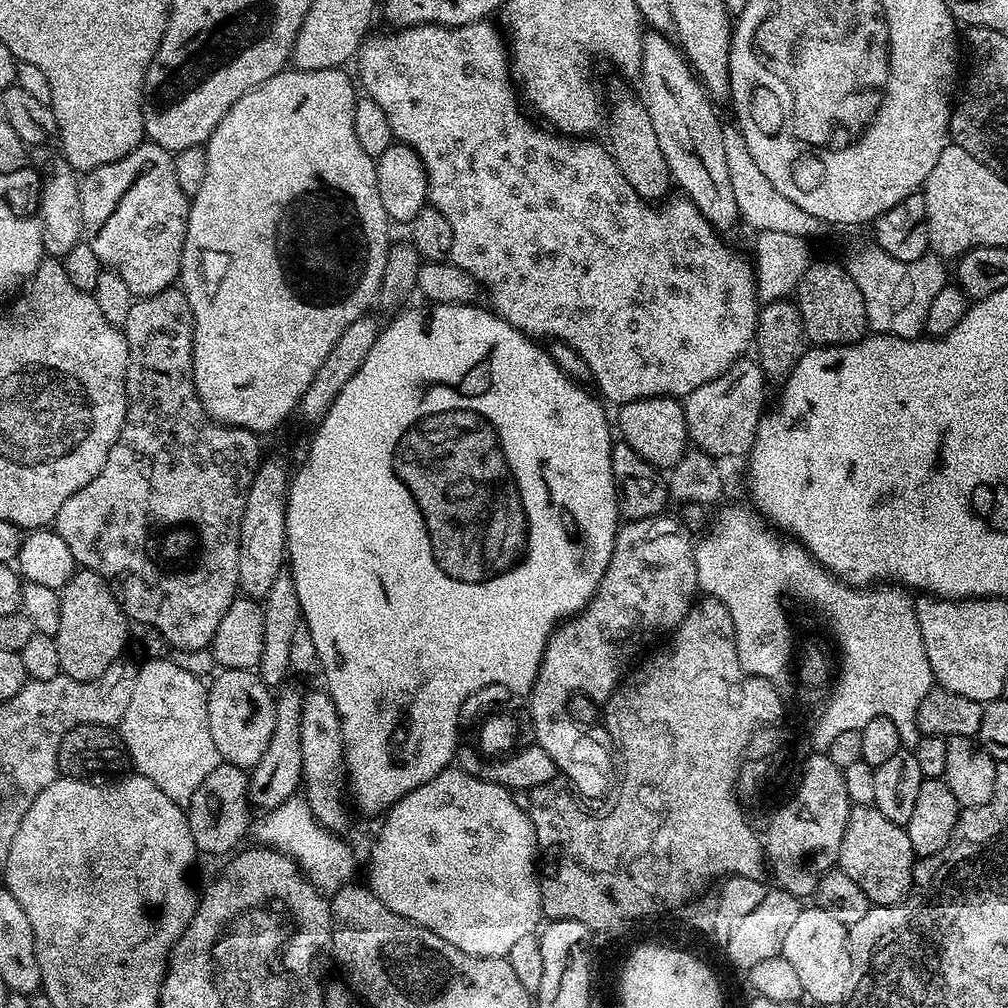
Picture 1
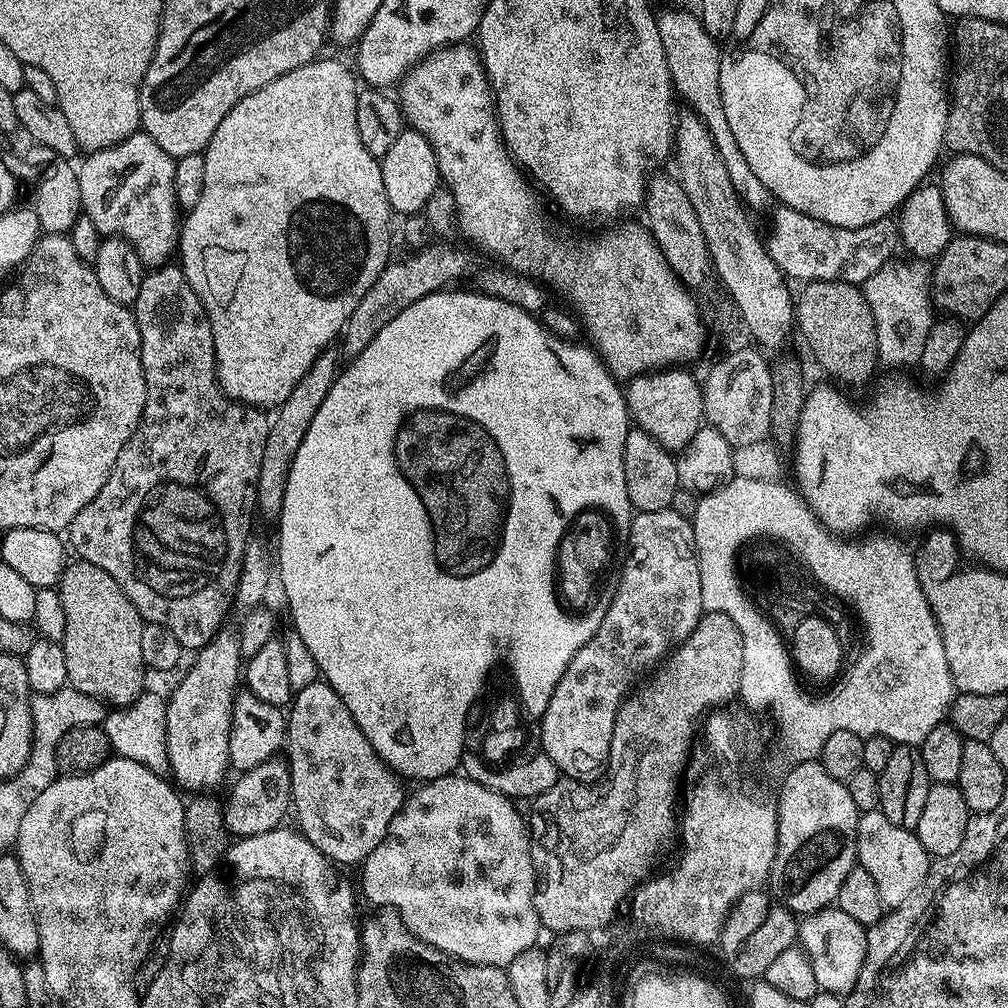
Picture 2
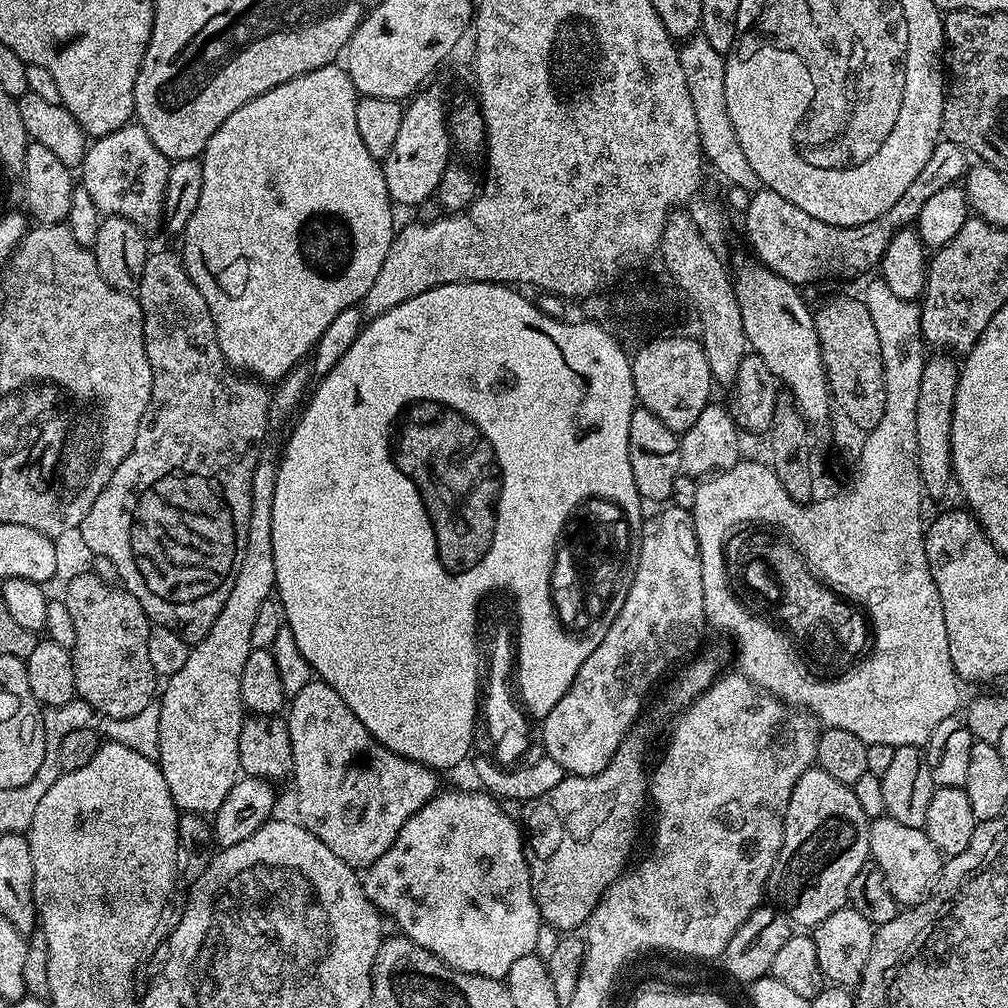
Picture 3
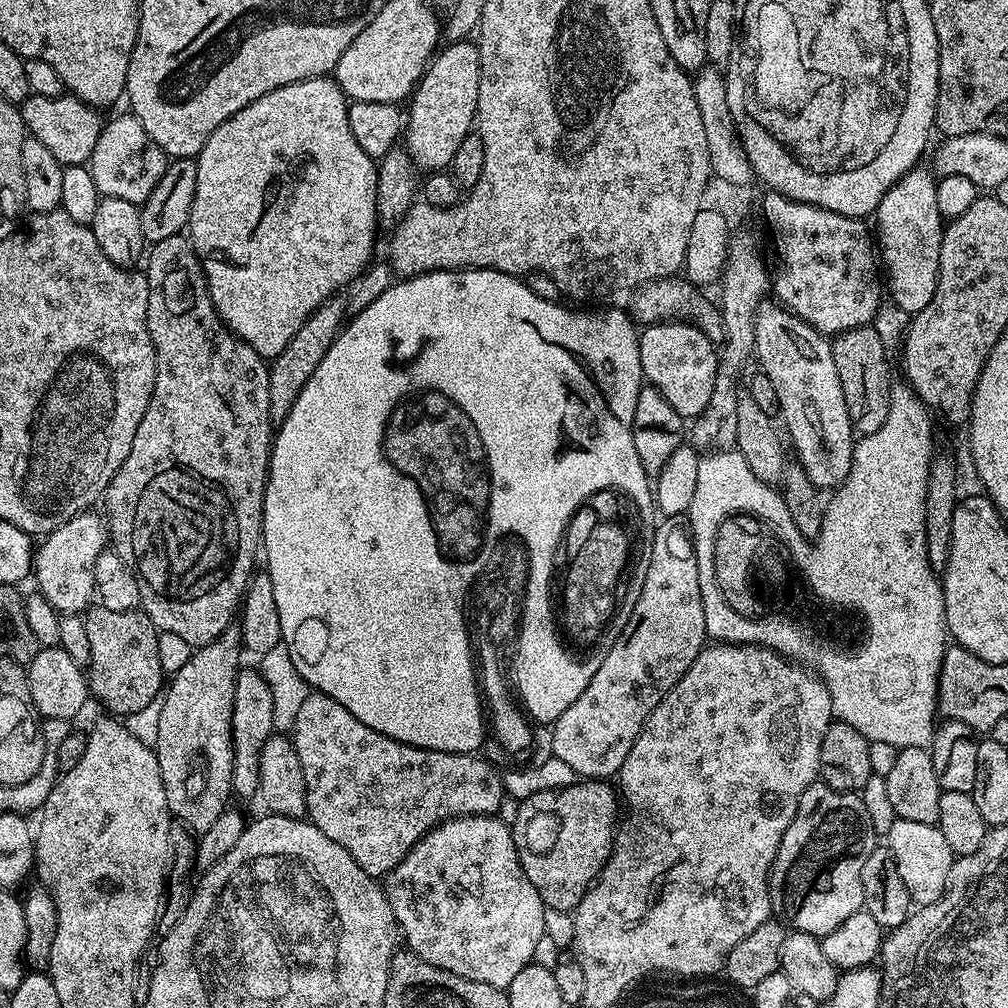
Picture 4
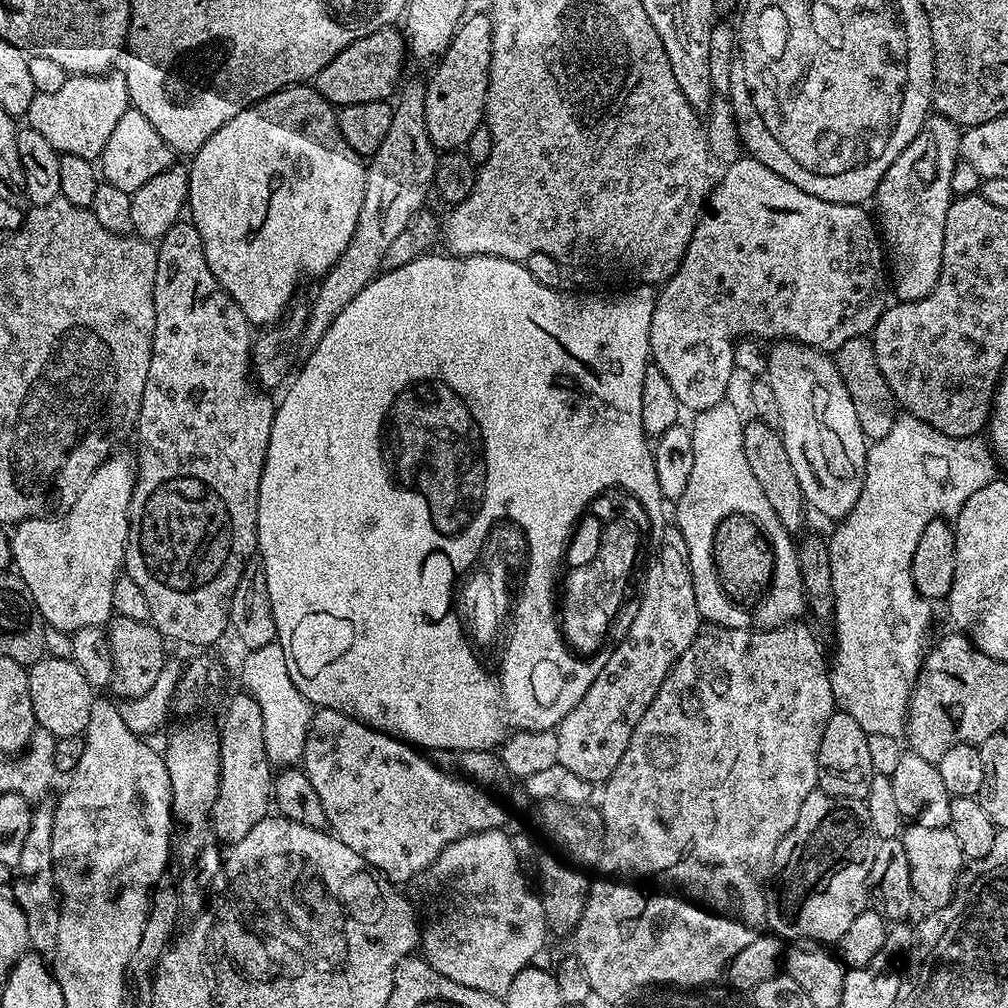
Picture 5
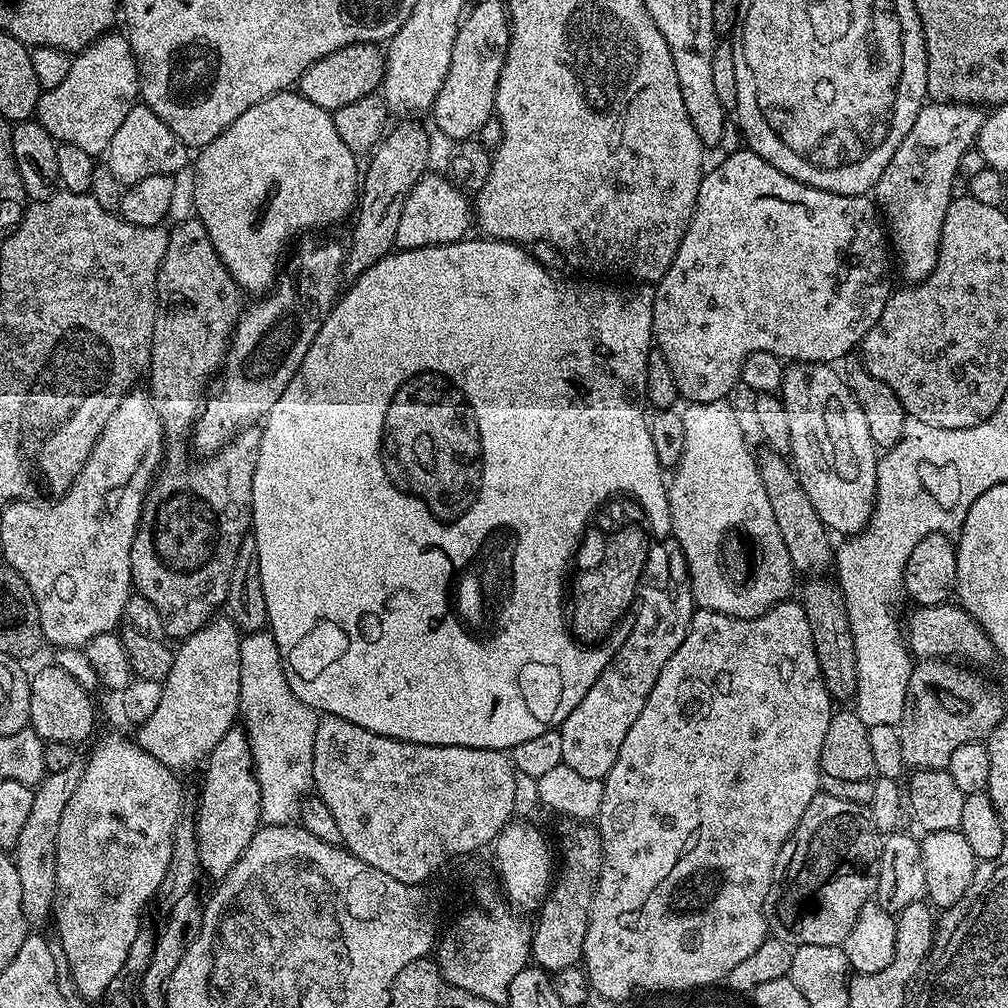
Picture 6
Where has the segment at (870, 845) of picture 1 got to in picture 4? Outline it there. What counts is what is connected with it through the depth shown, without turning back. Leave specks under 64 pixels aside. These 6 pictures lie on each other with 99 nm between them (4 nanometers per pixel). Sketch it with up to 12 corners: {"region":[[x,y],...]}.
{"region":[[898,818],[886,847],[913,905],[937,905],[954,857],[936,824]]}

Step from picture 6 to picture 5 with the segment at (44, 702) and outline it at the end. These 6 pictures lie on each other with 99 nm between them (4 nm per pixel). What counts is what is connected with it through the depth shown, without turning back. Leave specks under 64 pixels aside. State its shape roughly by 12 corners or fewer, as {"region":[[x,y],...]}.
{"region":[[72,659],[27,669],[37,725],[83,736],[94,689]]}

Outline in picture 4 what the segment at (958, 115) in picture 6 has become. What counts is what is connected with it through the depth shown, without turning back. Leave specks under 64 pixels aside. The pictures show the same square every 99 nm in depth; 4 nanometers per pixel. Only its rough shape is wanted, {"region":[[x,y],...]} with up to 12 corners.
{"region":[[912,168],[876,208],[891,303],[937,286],[944,219],[935,175]]}

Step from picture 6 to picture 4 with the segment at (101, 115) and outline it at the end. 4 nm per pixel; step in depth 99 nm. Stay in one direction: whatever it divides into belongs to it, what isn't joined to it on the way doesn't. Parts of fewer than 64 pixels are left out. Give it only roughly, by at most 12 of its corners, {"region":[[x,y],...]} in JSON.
{"region":[[29,95],[27,135],[62,165],[87,165],[101,113],[76,96]]}

